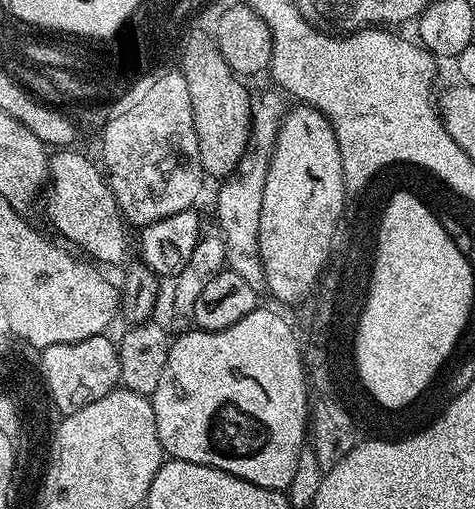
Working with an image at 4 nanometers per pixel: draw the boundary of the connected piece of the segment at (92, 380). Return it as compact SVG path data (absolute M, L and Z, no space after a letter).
M105 334L93 335L84 341L61 343L45 348L41 352L41 375L48 382L48 399L62 410L62 413L79 411L84 405L92 405L100 401L109 391L119 386L120 361L115 340L106 339Z

